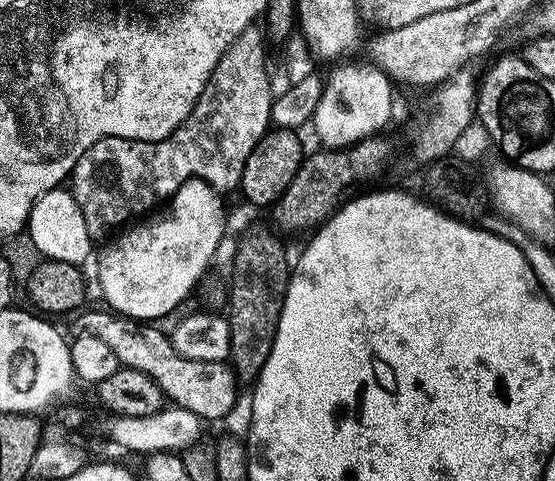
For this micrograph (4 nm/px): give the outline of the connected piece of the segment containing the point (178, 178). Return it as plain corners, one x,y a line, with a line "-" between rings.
261,27
243,31
237,37
227,55
223,55
219,67
215,67
215,75
207,83
195,111
180,129
173,132
172,137
165,141
128,141
122,137
108,137
95,143
95,147
87,151
83,159
79,159
71,178
71,192
79,203
90,230
100,234
99,232
105,233
108,229
120,230
122,227
132,226
138,219
149,215
144,213
151,212
160,201
172,202
173,196
191,180
205,181
222,195
229,195
232,189
240,190
251,153
255,151
255,147
259,147
273,125
275,92
273,93
273,85
269,82
269,65
265,62
265,37
267,38
266,30

